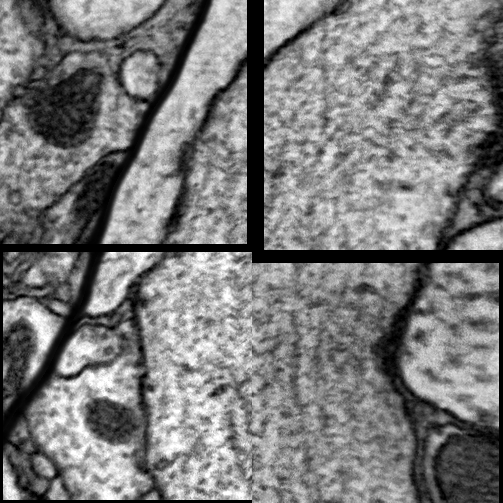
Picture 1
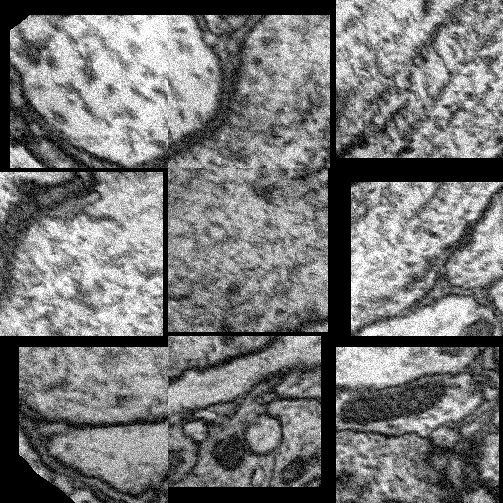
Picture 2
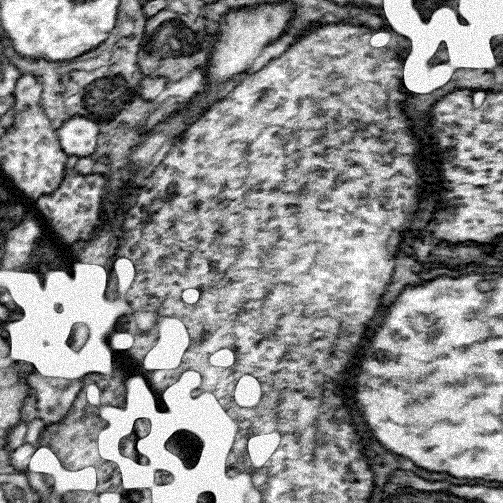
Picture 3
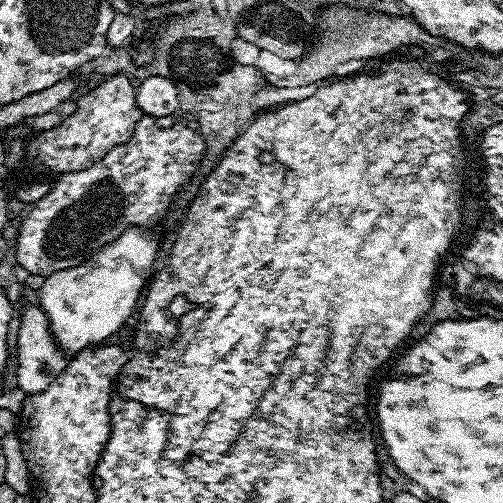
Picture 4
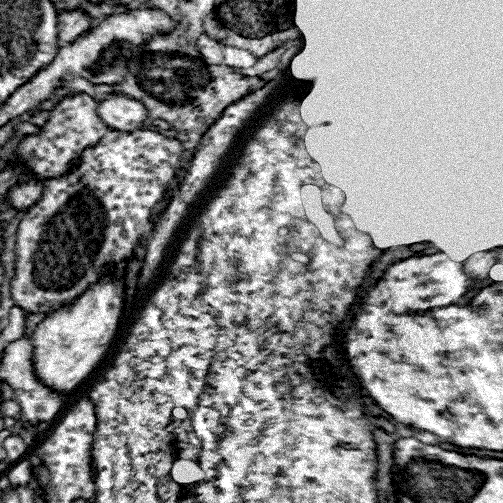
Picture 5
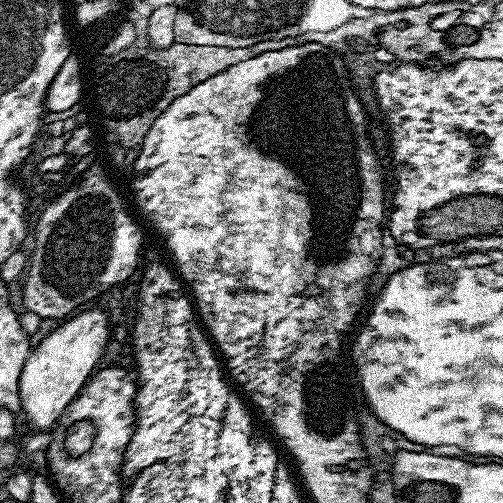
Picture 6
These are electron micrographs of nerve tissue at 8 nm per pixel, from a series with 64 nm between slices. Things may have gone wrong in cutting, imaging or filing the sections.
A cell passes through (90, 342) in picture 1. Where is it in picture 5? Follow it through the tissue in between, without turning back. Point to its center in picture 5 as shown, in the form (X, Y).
(39, 403)

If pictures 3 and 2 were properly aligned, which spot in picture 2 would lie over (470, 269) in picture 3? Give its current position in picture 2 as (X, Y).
(64, 141)

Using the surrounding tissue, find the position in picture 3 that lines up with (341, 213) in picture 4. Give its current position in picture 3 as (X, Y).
(277, 211)

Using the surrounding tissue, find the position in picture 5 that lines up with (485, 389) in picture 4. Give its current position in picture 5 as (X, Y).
(453, 316)

